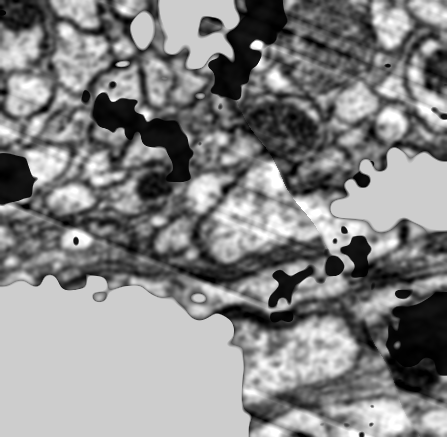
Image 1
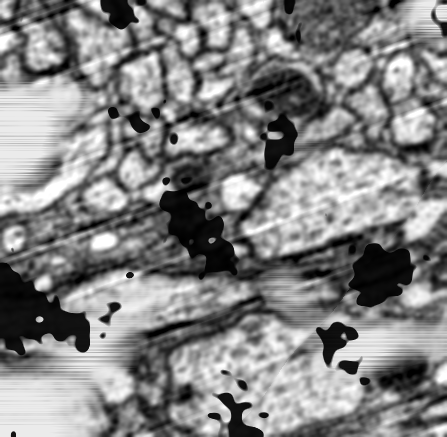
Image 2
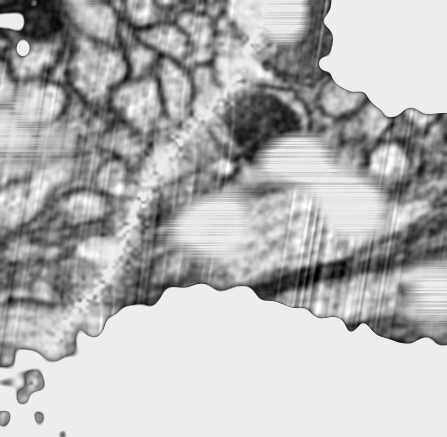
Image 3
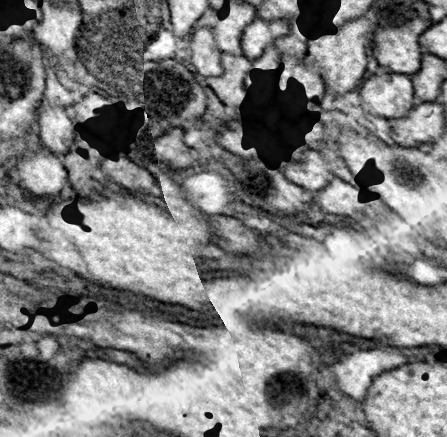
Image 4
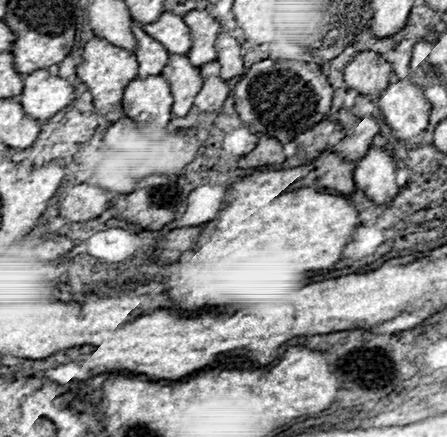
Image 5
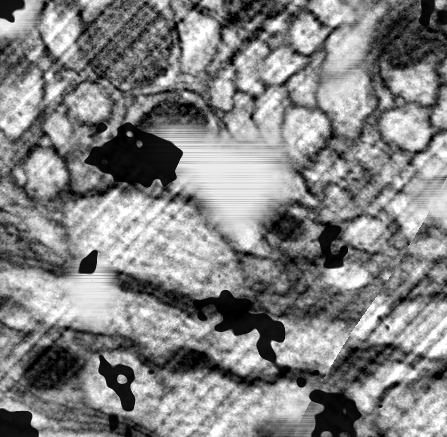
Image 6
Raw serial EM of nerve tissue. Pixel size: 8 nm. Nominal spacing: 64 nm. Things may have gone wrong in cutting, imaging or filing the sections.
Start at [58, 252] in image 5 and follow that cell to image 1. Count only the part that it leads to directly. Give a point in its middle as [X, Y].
[0, 239]

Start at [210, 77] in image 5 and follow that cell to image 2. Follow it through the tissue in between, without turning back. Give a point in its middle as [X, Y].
[211, 89]

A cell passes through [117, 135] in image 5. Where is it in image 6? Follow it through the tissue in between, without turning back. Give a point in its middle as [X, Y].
[328, 166]

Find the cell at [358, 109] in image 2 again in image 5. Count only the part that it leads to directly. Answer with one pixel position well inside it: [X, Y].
[332, 174]

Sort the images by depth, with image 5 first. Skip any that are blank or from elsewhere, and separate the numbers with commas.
5, 6, 3, 1, 4, 2

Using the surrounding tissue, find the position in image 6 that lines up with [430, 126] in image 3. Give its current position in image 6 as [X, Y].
[3, 131]

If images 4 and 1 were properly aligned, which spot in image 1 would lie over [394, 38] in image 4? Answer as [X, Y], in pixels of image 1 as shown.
[23, 37]

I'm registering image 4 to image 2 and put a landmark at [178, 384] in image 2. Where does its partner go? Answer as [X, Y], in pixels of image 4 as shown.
[289, 373]

